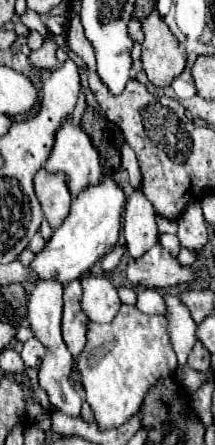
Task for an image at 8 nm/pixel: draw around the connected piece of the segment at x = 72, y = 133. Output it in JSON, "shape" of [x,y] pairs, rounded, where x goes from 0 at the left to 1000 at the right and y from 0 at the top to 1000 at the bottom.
{"shape":[[[298,272],[260,294],[251,335],[214,362],[214,380],[233,389],[307,393],[335,443],[363,443],[409,416],[447,416],[474,398],[465,353],[428,330],[419,308],[326,272]]]}

